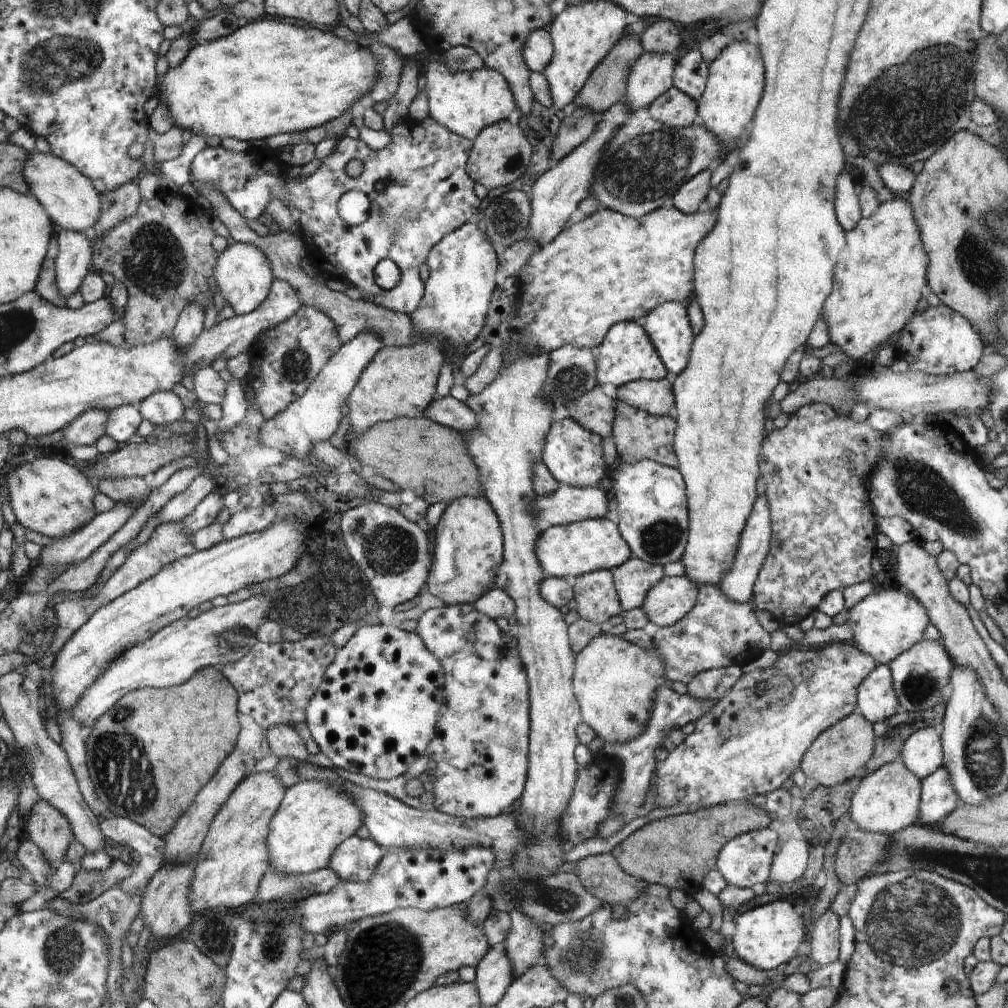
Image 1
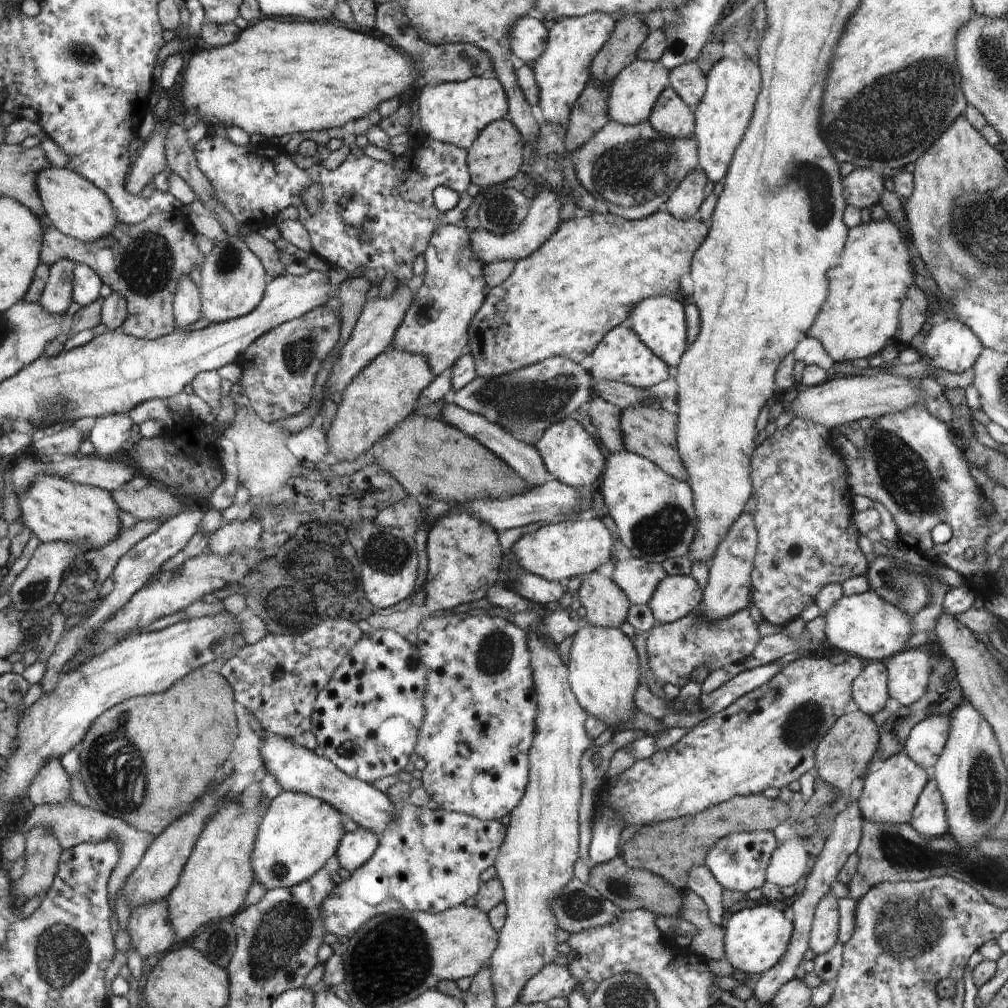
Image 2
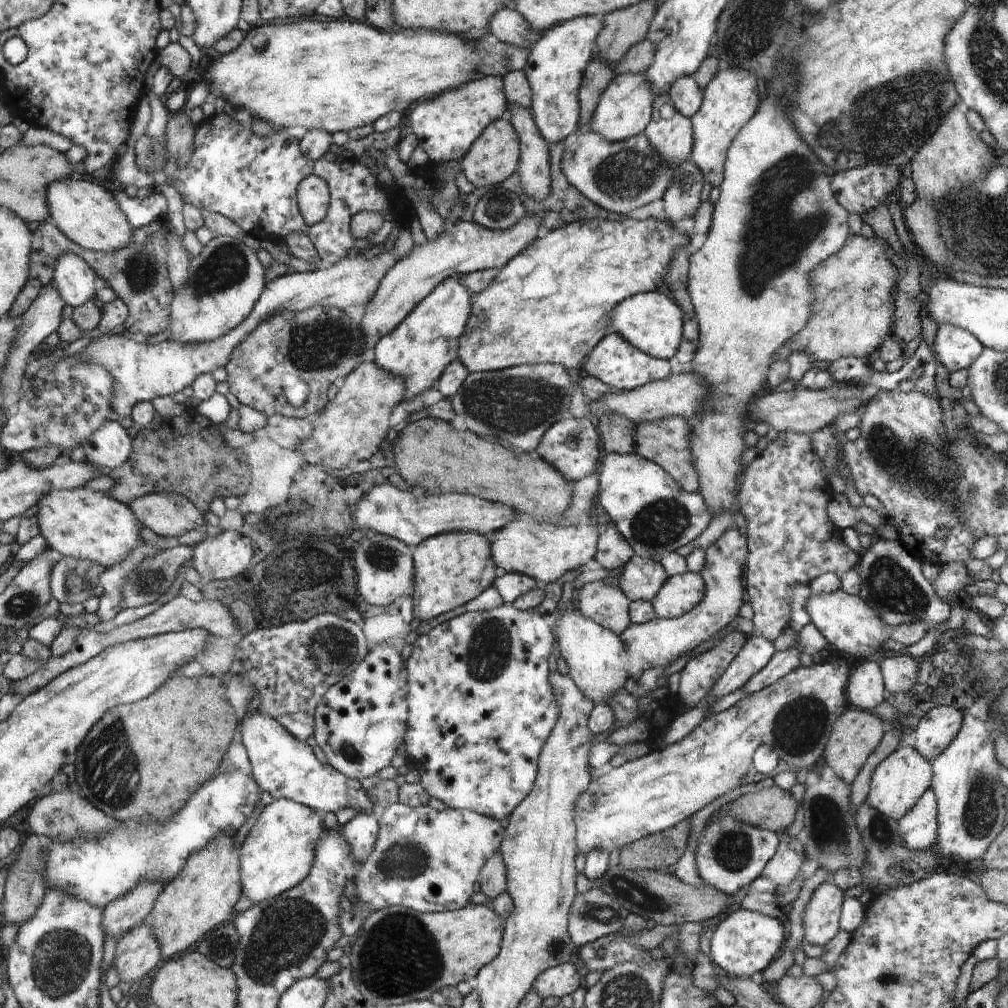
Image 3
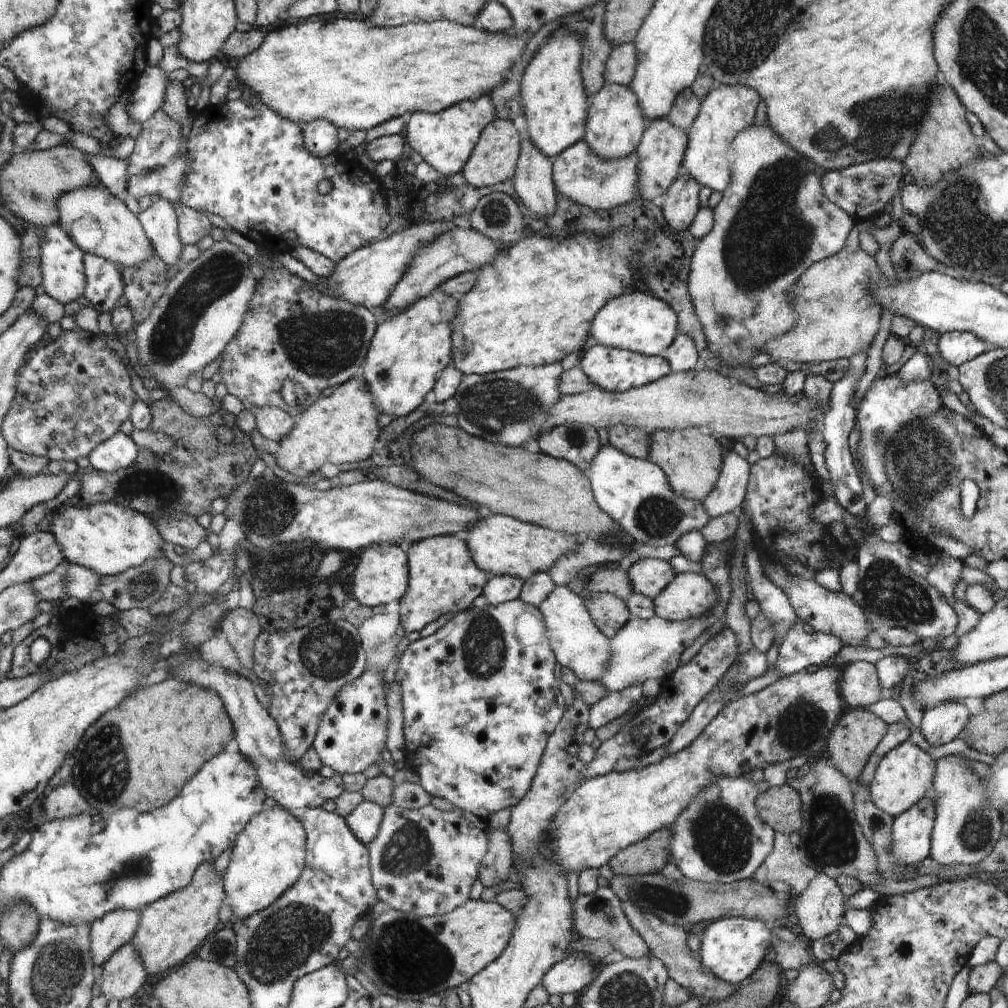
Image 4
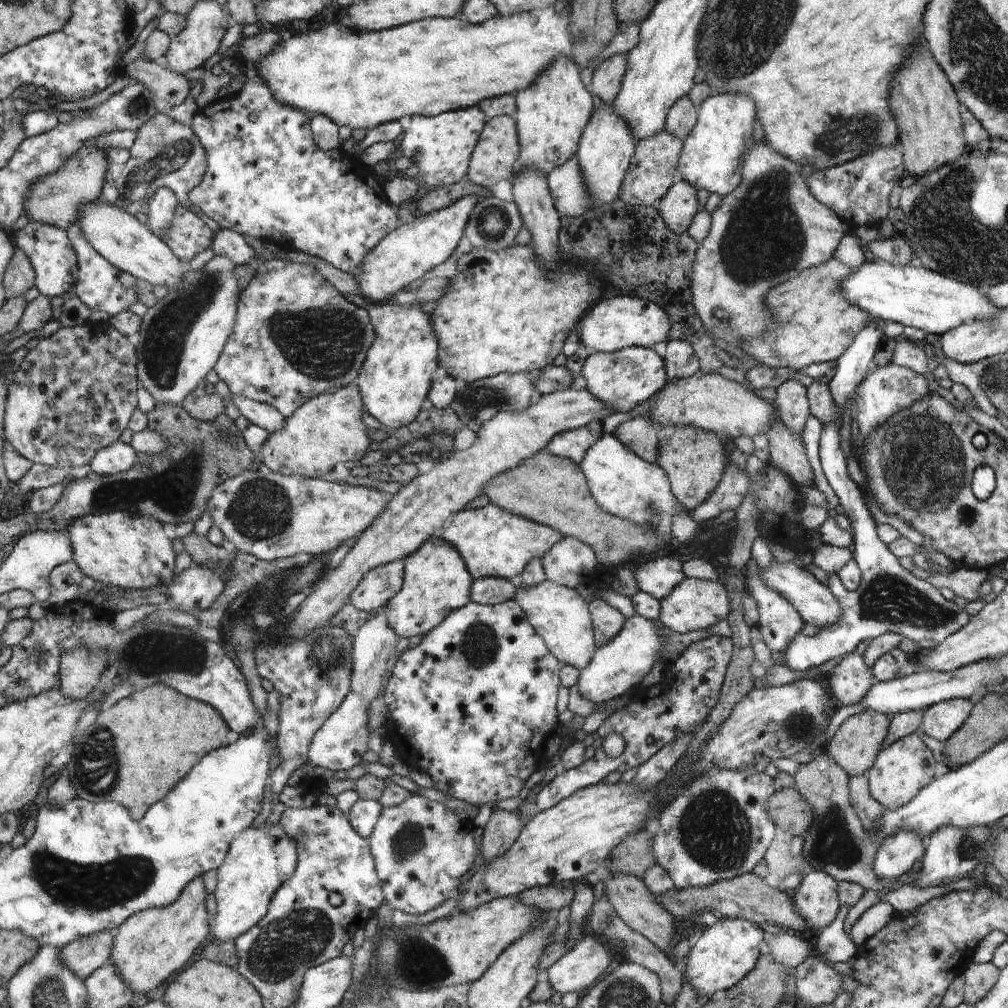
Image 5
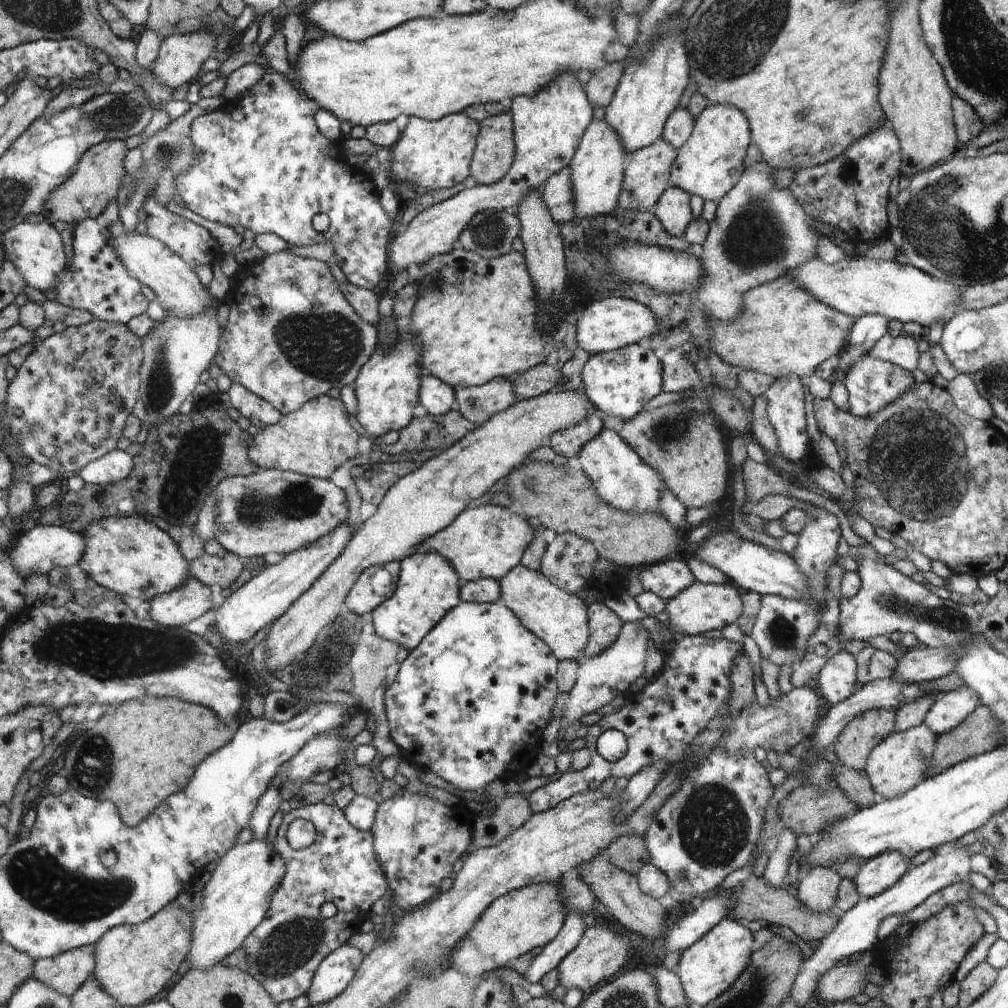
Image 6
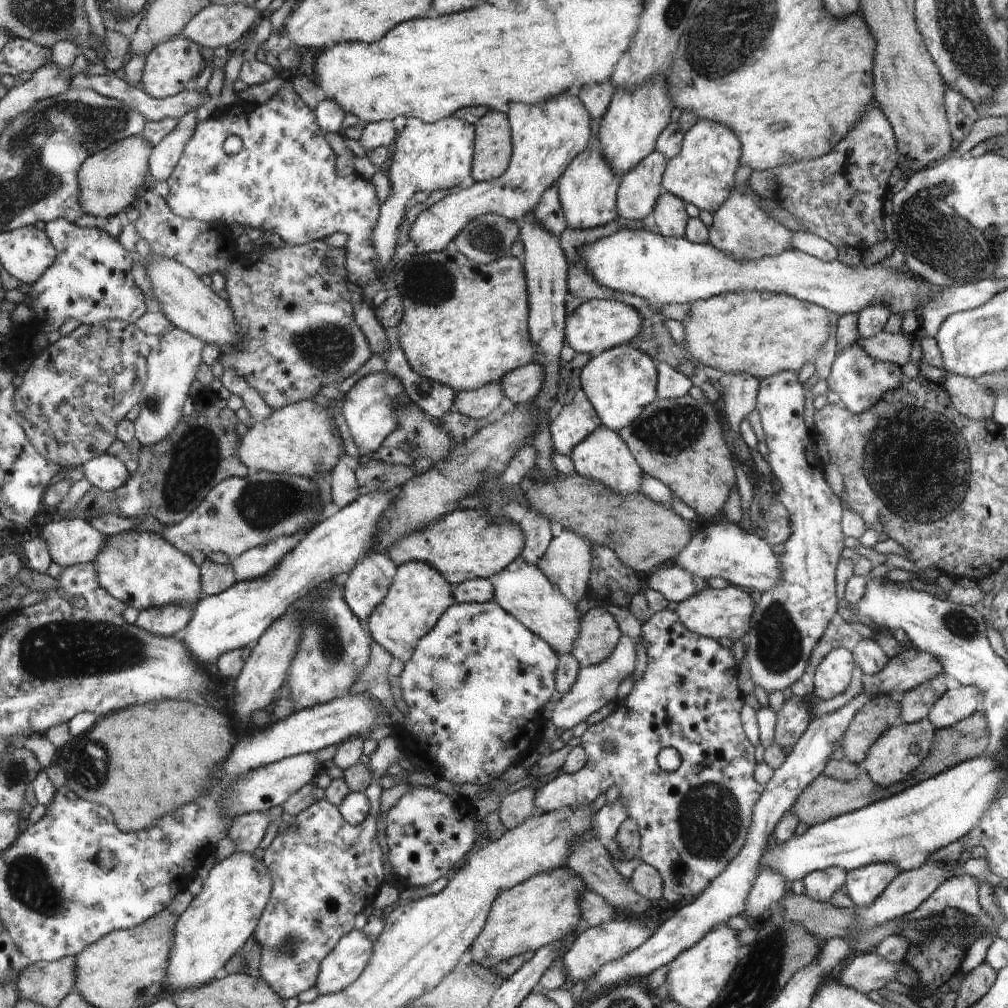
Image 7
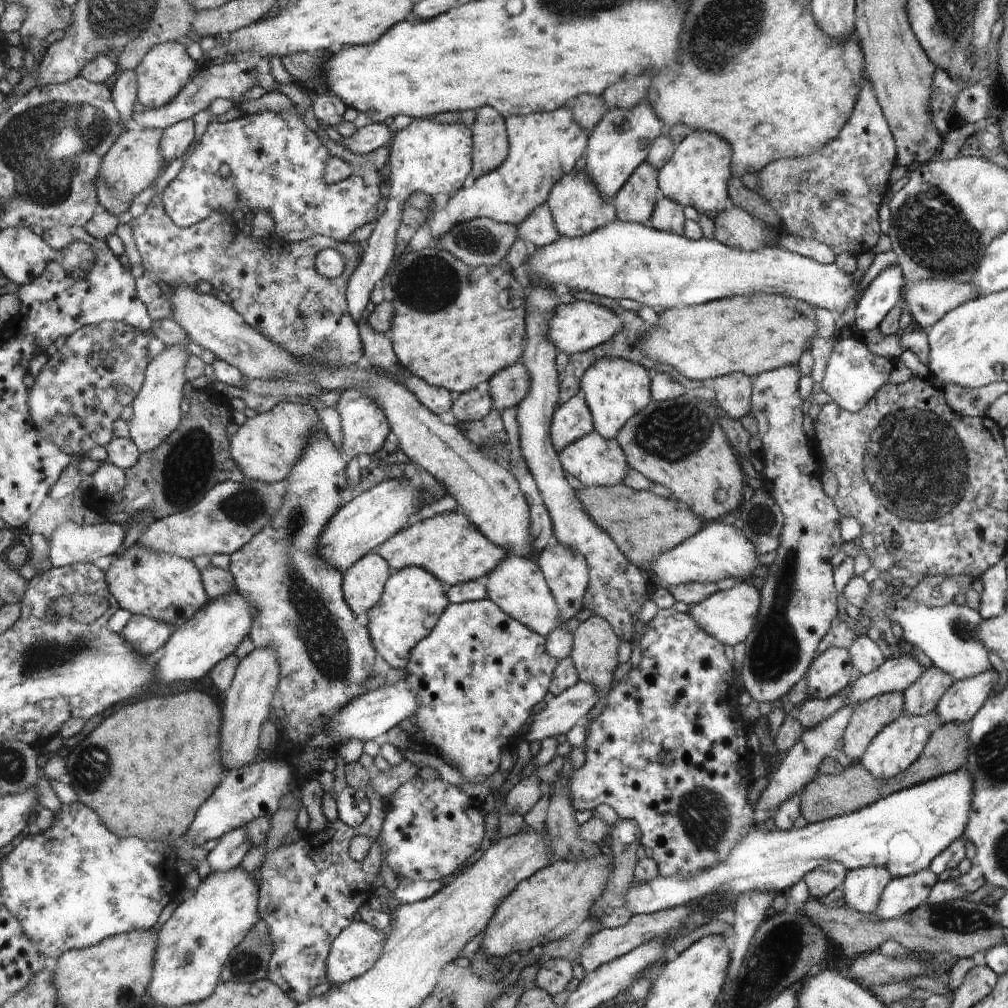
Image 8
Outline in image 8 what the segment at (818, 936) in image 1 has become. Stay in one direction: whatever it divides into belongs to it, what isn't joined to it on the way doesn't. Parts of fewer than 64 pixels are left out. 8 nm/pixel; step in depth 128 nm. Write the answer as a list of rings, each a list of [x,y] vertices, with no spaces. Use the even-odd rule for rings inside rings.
[[[825,861],[812,873],[806,873],[803,881],[807,884],[811,896],[820,900],[832,893],[834,889],[842,886],[848,872],[845,863]]]

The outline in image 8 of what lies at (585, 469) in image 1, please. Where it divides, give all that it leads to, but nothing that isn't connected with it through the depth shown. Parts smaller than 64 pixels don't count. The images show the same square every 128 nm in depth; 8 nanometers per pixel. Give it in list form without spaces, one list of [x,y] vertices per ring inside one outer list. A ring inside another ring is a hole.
[[[573,396],[558,406],[553,416],[552,437],[558,452],[595,430],[593,415],[587,402]]]

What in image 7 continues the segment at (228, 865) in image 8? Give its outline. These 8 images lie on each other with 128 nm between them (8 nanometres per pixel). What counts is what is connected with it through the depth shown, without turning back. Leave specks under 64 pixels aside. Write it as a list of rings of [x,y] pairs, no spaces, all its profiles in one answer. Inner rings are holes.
[[[270,810],[252,811],[241,814],[230,831],[230,838],[238,843],[236,852],[244,851],[253,854],[259,848],[268,826],[270,826]]]

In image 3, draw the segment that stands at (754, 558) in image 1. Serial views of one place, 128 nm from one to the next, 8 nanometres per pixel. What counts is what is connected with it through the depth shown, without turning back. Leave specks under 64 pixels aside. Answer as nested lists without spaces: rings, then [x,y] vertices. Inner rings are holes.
[[[732,524],[732,527],[727,528],[727,531],[705,550],[705,565],[700,572],[705,581],[705,598],[696,608],[673,619],[655,616],[647,623],[629,626],[629,629],[619,636],[631,660],[630,676],[643,672],[652,665],[666,668],[680,654],[690,652],[708,638],[712,639],[718,630],[726,628],[734,617],[740,614],[741,606],[746,600],[740,578],[742,566],[749,558],[747,540],[748,536],[743,535],[741,530]]]

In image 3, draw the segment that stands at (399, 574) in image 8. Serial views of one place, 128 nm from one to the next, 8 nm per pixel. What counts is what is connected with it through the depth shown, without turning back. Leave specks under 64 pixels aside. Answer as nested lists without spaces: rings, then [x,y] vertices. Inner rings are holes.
[[[450,531],[435,534],[415,547],[417,581],[413,592],[413,618],[432,620],[434,617],[464,606],[476,598],[482,590],[495,584],[493,558],[490,558],[490,542],[482,533]]]

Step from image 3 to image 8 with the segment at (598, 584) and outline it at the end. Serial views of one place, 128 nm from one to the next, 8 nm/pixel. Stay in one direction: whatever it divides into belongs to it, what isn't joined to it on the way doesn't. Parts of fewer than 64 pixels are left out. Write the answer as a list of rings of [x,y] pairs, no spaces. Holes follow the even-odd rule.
[[[585,614],[573,634],[573,645],[570,655],[578,676],[582,680],[594,683],[603,697],[608,695],[612,674],[616,670],[616,664],[620,661],[618,644],[620,644],[620,638],[616,630],[614,630],[614,626],[605,618],[594,614]]]

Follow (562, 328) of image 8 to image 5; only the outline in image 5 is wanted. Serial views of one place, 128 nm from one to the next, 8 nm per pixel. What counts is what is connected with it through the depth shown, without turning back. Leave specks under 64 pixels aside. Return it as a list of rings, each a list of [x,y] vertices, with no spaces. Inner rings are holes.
[[[611,296],[596,301],[583,319],[578,334],[584,346],[595,351],[613,353],[628,347],[652,349],[654,344],[668,341],[672,329],[669,315],[657,303],[640,297]]]

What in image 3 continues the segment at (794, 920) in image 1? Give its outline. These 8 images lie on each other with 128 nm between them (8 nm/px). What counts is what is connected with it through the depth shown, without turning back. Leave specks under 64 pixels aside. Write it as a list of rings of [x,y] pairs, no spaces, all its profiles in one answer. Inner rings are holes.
[[[737,909],[721,921],[710,941],[714,964],[737,977],[750,977],[754,972],[763,972],[771,966],[780,944],[784,942],[782,924],[759,911]]]

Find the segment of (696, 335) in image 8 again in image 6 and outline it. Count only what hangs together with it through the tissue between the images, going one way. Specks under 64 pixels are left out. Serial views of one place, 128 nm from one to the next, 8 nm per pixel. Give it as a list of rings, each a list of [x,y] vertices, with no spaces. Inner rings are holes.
[[[784,276],[766,285],[757,286],[756,289],[750,289],[745,295],[743,314],[735,323],[723,325],[708,319],[708,325],[713,330],[712,339],[702,341],[702,344],[710,345],[723,361],[732,366],[744,366],[745,369],[760,371],[776,378],[788,374],[797,377],[810,376],[817,372],[822,362],[841,352],[855,322],[856,318],[823,303],[810,291],[801,287],[794,277]]]

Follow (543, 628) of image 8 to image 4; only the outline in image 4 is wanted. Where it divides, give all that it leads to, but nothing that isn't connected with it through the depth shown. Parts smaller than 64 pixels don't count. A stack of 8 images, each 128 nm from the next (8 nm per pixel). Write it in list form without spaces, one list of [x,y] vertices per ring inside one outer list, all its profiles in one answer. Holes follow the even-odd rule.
[[[566,585],[556,586],[538,608],[549,628],[549,645],[557,654],[558,662],[570,669],[578,680],[598,681],[609,668],[610,638],[598,628],[596,621],[589,614],[589,609],[585,606],[584,599]]]

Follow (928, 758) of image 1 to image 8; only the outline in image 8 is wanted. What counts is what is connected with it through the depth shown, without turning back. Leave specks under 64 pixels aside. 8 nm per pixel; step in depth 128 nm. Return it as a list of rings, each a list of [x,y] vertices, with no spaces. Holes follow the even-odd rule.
[[[996,670],[977,677],[954,678],[952,686],[944,692],[938,706],[937,716],[942,723],[966,723],[985,705],[999,680]]]

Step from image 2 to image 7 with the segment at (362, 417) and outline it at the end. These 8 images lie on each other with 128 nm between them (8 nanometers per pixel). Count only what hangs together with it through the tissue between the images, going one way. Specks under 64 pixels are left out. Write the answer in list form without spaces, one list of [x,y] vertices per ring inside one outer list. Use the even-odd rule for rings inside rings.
[[[312,399],[273,410],[266,419],[251,426],[242,435],[242,462],[252,472],[270,471],[309,479],[324,479],[338,464],[342,454],[340,438],[330,426],[328,410]]]

